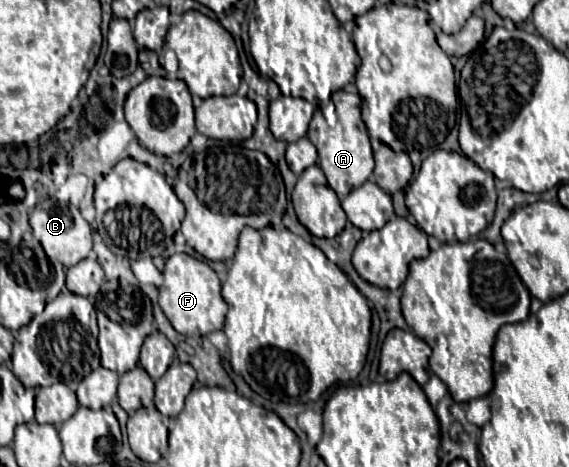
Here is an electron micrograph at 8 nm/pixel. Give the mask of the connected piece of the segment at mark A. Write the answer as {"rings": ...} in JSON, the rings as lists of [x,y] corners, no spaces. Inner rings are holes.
{"rings":[[[337,92],[332,95],[335,105],[333,110],[327,110],[327,124],[329,124],[329,136],[319,136],[319,130],[308,129],[308,138],[316,146],[318,152],[318,164],[325,172],[327,184],[337,192],[342,201],[351,190],[359,188],[363,182],[371,178],[375,162],[371,154],[371,143],[367,136],[367,128],[363,124],[361,115],[361,98],[353,92]]]}

